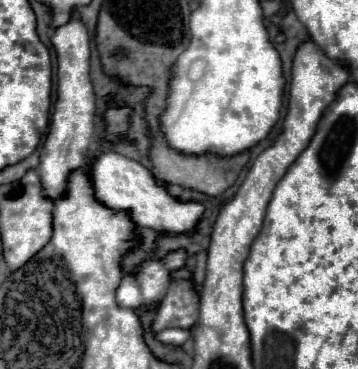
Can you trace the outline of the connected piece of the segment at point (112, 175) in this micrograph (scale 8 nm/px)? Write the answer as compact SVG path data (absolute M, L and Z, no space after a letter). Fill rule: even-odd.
M98 150L96 152L96 164L92 166L92 182L96 190L96 198L114 208L114 210L130 210L132 218L138 226L152 228L158 232L170 232L170 234L186 234L194 236L198 232L198 224L206 212L206 206L196 200L180 200L176 198L168 186L158 184L154 180L152 170L144 168L140 162L130 160L118 152L112 150Z

